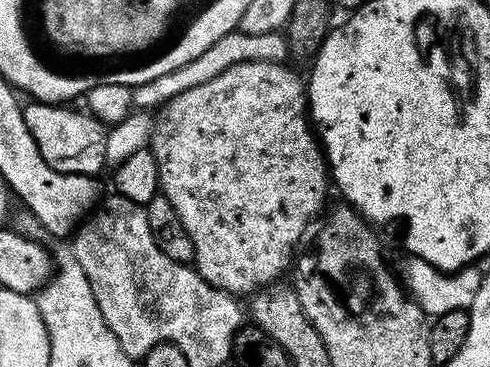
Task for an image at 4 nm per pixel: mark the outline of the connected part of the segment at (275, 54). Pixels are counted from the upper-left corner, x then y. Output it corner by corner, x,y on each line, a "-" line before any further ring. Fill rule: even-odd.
236,30
228,33
227,36
220,37
215,44
207,48
207,51
197,56
195,60
191,60
189,64
185,64
183,68
177,68
173,72
148,81
147,84
134,87
133,102
138,109
153,110
165,105
179,92
214,79
215,76
219,76
220,72
226,71
227,68
233,67
236,63
282,62
286,61
289,55
288,37
280,31
249,35

